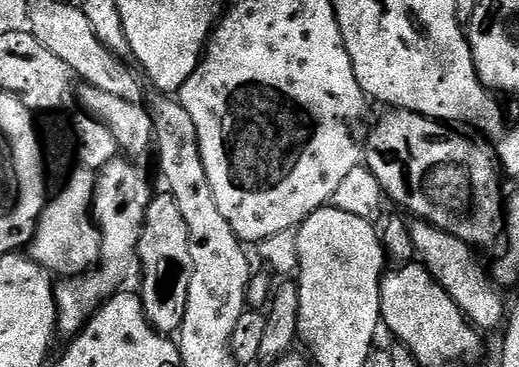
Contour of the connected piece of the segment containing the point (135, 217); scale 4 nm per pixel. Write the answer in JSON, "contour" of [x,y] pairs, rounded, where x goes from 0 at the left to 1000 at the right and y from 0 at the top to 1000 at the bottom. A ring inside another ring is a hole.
{"contour":[[[249,433],[212,436],[191,466],[181,507],[177,586],[197,635],[193,725],[154,749],[110,766],[104,817],[112,826],[110,902],[148,910],[173,875],[175,861],[237,782],[250,738],[268,728],[266,662],[274,646],[274,610],[293,542],[289,490],[274,458],[264,458]]]}

